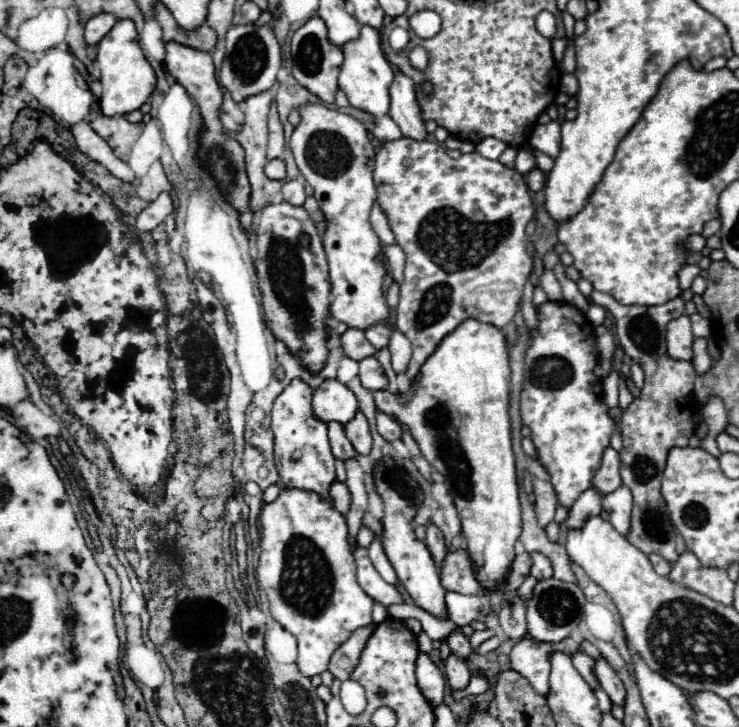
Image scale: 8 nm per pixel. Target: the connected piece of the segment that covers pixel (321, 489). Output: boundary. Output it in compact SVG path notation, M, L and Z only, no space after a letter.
M295 379L277 397L273 405L271 429L275 433L275 467L279 471L279 483L287 489L301 489L317 493L323 501L331 501L329 487L335 481L335 457L327 439L327 425L311 413L313 391Z

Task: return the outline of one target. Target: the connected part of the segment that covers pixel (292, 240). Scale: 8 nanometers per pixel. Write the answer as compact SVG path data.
M287 203L267 205L257 219L253 253L257 285L261 289L269 331L285 343L285 347L301 361L307 371L319 373L327 365L329 355L329 331L325 319L331 315L331 283L323 243L307 211Z

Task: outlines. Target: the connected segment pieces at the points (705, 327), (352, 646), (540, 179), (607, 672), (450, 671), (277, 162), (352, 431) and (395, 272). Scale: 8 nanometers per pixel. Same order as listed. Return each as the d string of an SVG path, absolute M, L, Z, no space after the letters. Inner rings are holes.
M691 315L692 331L695 337L707 337L711 335L711 325L701 315Z
M361 627L353 631L353 635L333 653L329 661L329 671L333 673L333 677L341 681L349 679L351 669L355 669L355 665L359 663L359 653L363 651L371 633L373 633L373 627Z
M533 169L533 171L529 171L527 173L527 187L531 189L531 191L539 191L539 189L543 189L543 185L545 185L545 173L541 171L541 169Z
M599 659L599 661L595 663L595 675L597 675L599 683L601 683L601 689L609 695L611 703L623 707L623 705L625 705L625 695L627 695L625 685L623 685L623 681L619 679L619 675L607 665L605 659Z
M453 653L449 655L449 659L445 661L445 675L449 679L449 685L453 691L461 691L469 685L469 679L471 679L471 673L469 673L469 667L467 667L467 661L455 657Z
M273 159L273 161L269 161L269 165L265 167L265 175L267 175L269 179L283 181L283 179L287 177L287 173L285 173L285 163L283 163L281 159Z
M357 411L357 415L345 425L345 435L359 455L369 455L372 449L372 435L367 419L361 411Z
M389 245L387 249L383 249L383 255L389 261L393 281L397 285L401 285L401 281L403 281L403 269L405 269L405 253L403 253L403 249L399 249L399 245Z

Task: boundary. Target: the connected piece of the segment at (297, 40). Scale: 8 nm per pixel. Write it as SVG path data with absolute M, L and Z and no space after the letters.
M321 17L309 19L303 27L295 31L291 39L291 57L293 57L293 77L297 79L297 83L309 89L313 95L317 95L323 103L335 103L337 77L343 65L343 51L335 49L335 45L327 41L327 27L323 25Z

